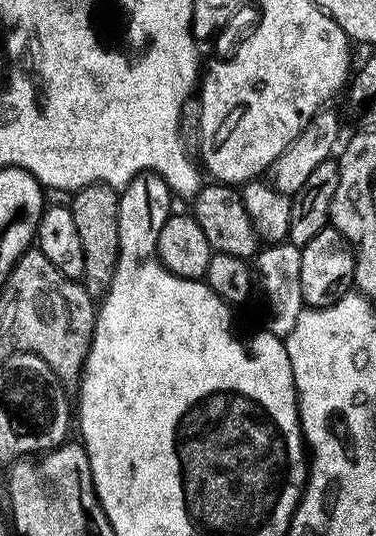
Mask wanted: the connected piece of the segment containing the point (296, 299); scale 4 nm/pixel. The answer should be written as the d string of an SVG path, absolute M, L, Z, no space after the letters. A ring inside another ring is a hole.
M289 241L279 246L266 245L252 263L255 306L257 302L261 322L265 325L262 326L264 333L288 340L291 332L295 332L295 324L299 324L299 316L307 308L303 300L302 265L301 247L293 246Z

